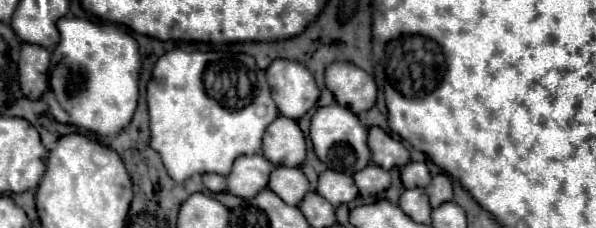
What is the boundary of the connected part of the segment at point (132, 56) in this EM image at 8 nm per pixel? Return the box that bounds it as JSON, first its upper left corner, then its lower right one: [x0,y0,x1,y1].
[50,16,140,136]

